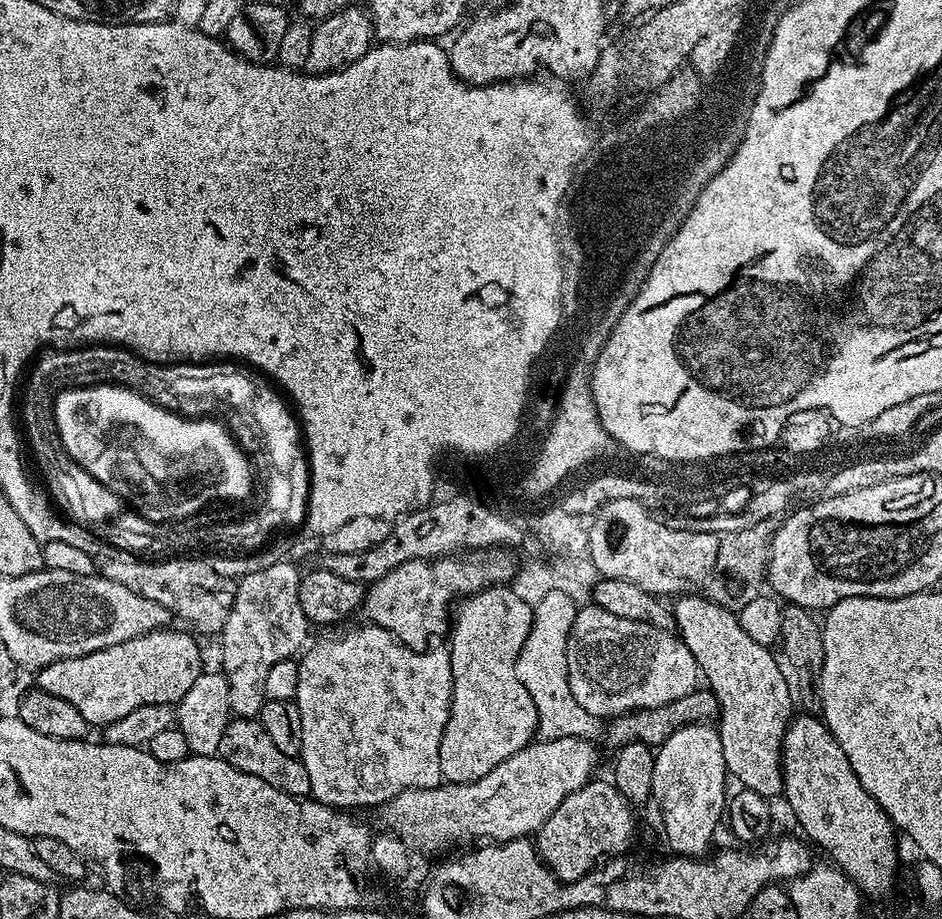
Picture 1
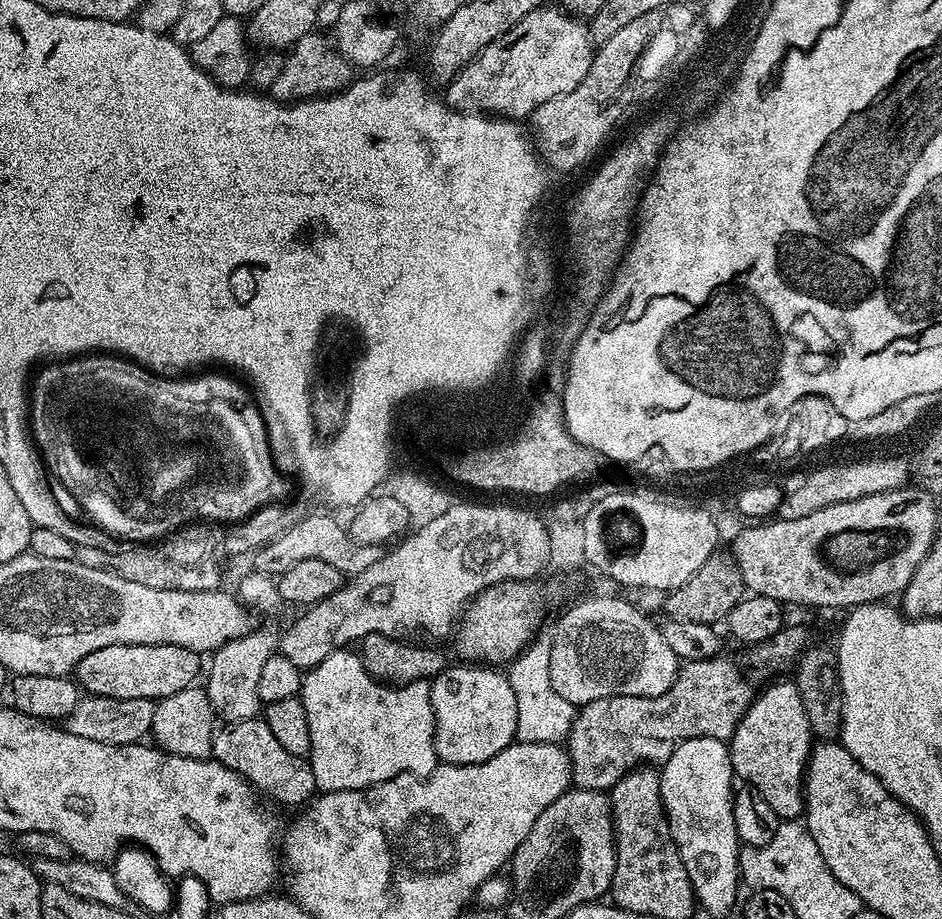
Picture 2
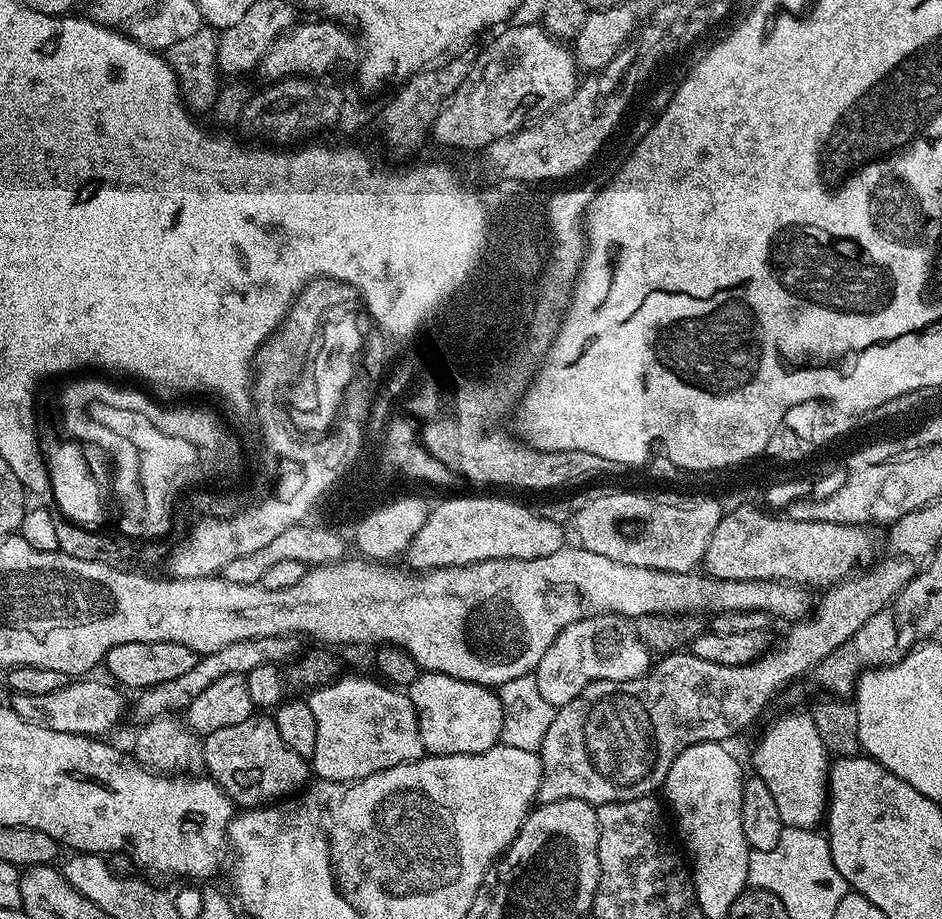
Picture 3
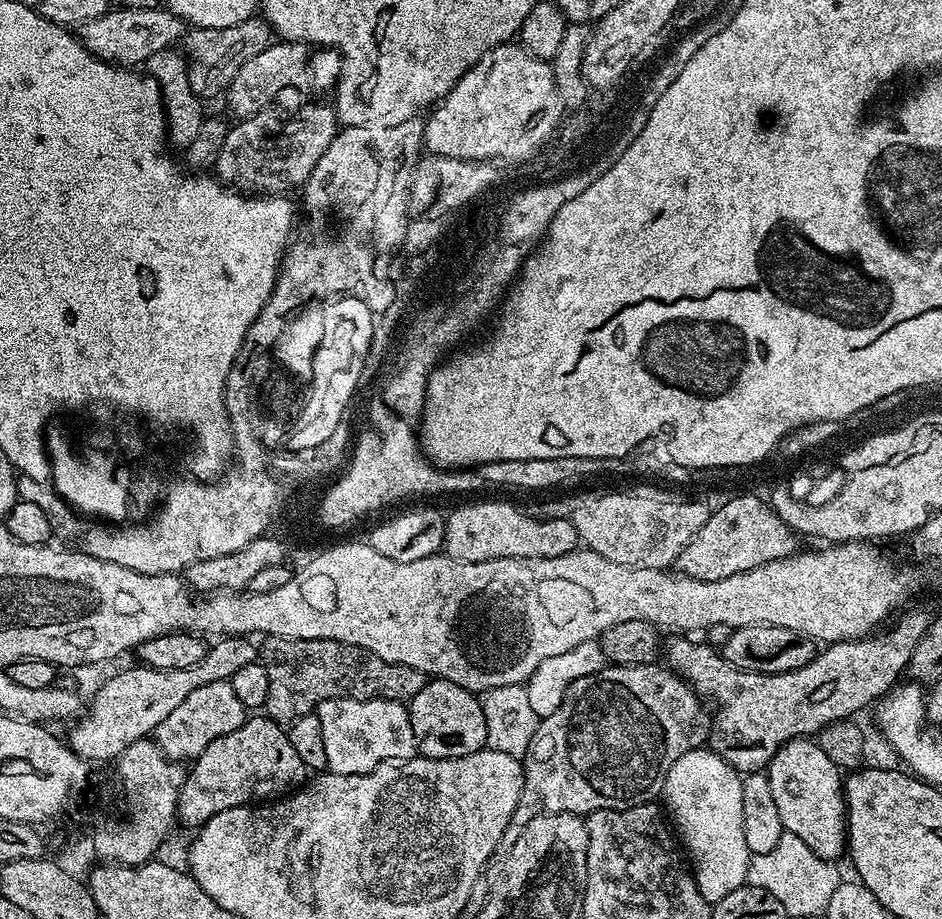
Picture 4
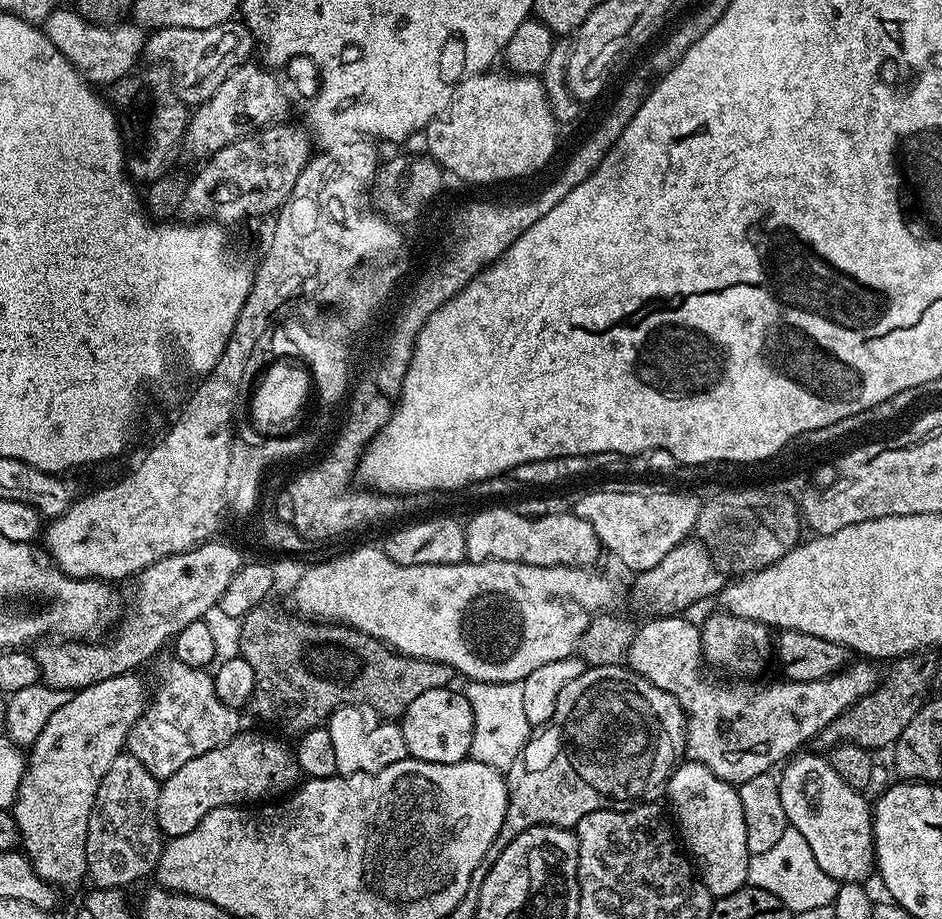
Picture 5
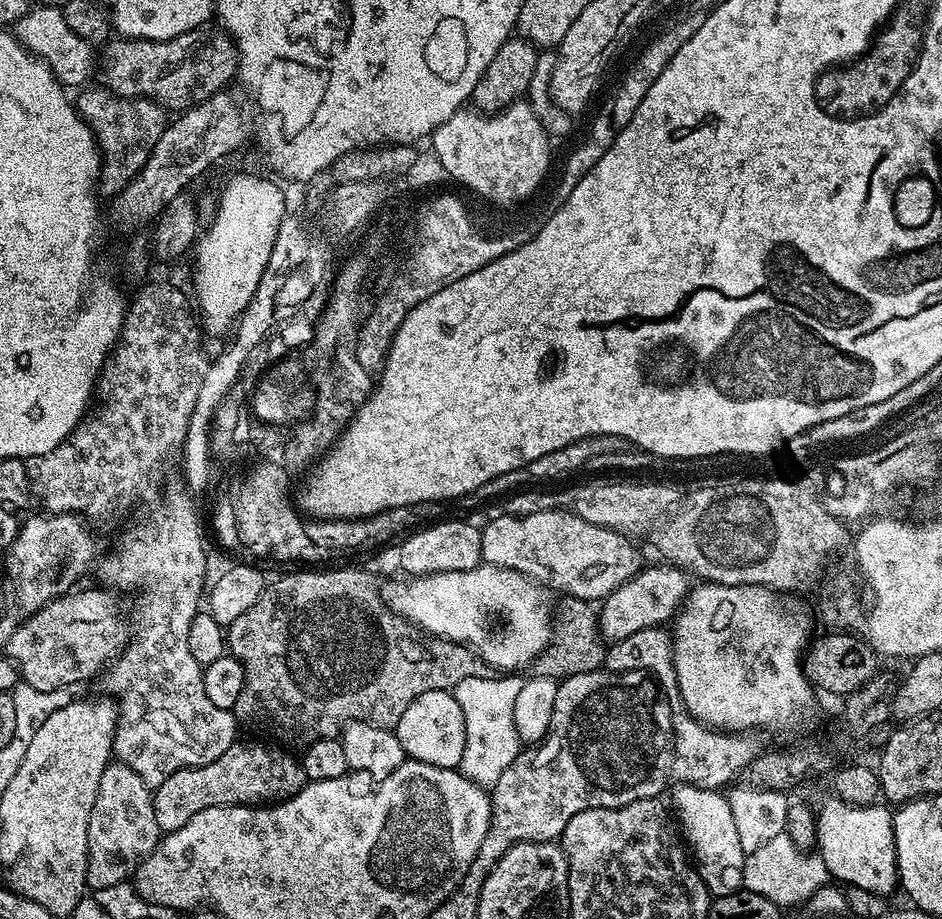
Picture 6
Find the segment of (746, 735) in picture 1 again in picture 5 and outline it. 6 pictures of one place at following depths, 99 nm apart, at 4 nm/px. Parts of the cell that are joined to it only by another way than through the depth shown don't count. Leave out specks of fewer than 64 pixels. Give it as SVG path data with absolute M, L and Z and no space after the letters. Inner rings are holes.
M797 754L783 765L784 773L779 773L780 794L782 796L782 810L786 810L789 825L806 838L810 850L818 866L830 874L840 884L859 884L866 881L868 875L874 872L874 853L872 850L872 812L870 800L859 788L852 788L828 765L827 759L820 756L804 756Z

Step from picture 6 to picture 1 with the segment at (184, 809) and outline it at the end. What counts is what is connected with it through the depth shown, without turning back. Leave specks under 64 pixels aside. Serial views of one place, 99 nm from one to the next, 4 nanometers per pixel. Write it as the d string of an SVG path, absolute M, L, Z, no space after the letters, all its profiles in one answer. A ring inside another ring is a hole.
M232 718L226 726L226 734L222 734L222 742L218 753L220 759L230 762L238 770L246 774L254 774L254 778L262 778L262 782L270 782L274 790L282 790L297 798L311 797L310 774L306 774L306 766L300 756L282 754L278 745L266 734L266 730L256 718Z

